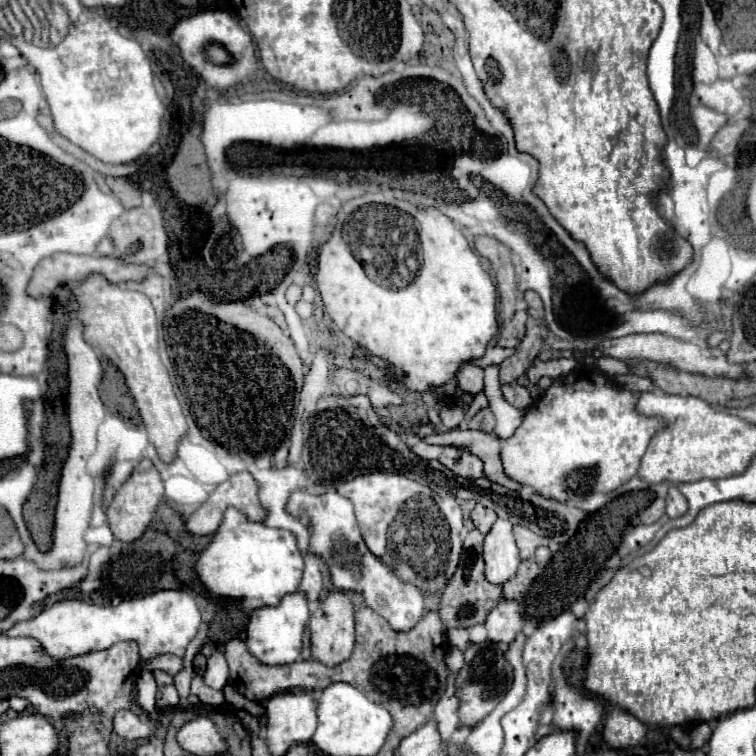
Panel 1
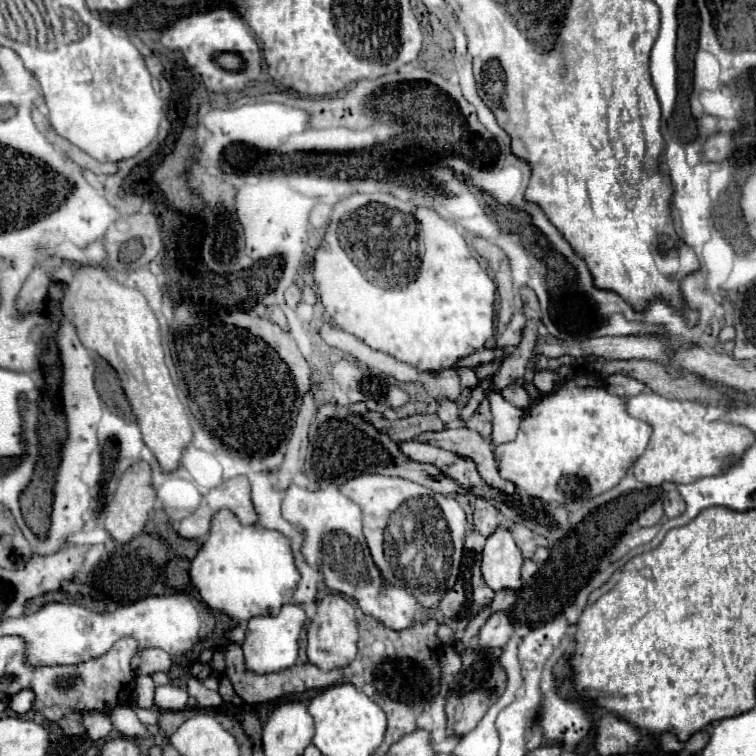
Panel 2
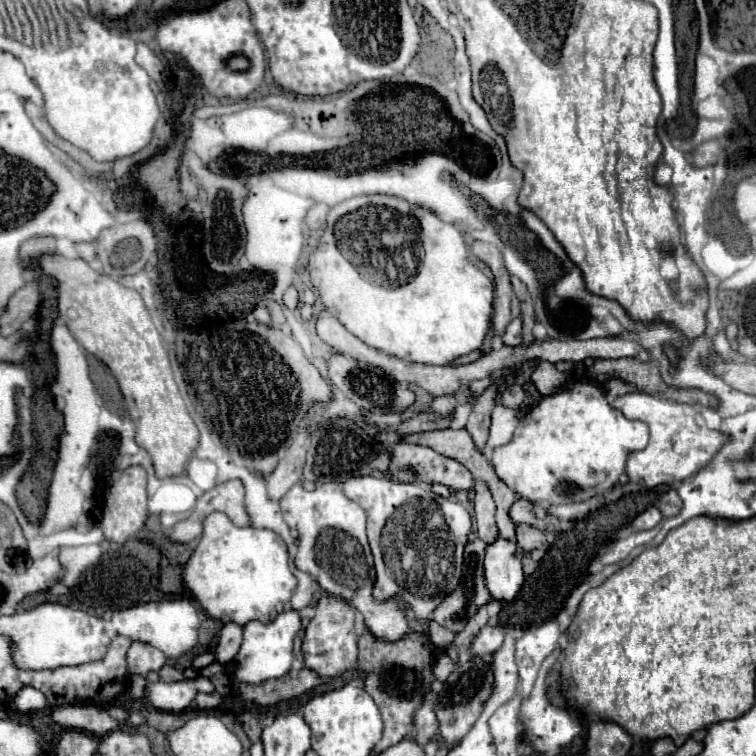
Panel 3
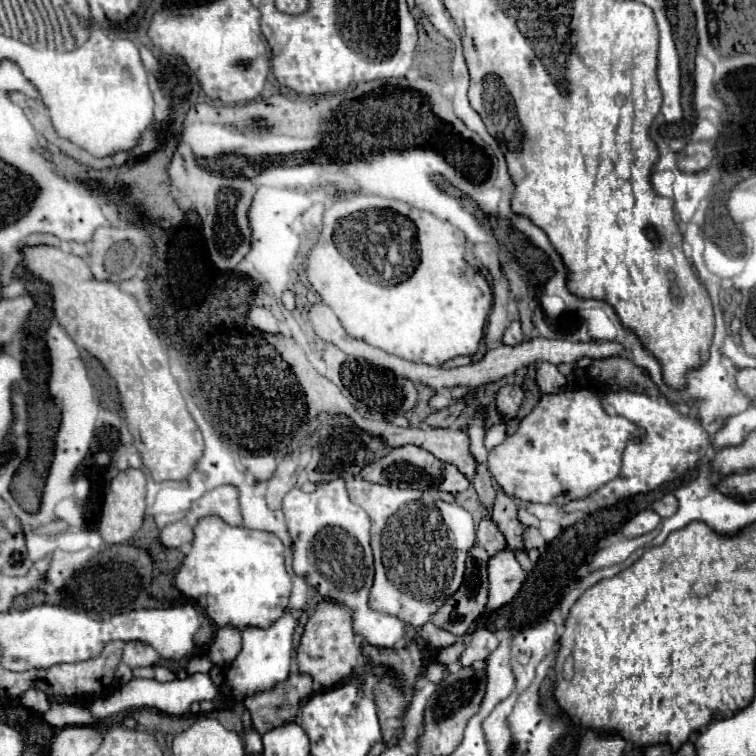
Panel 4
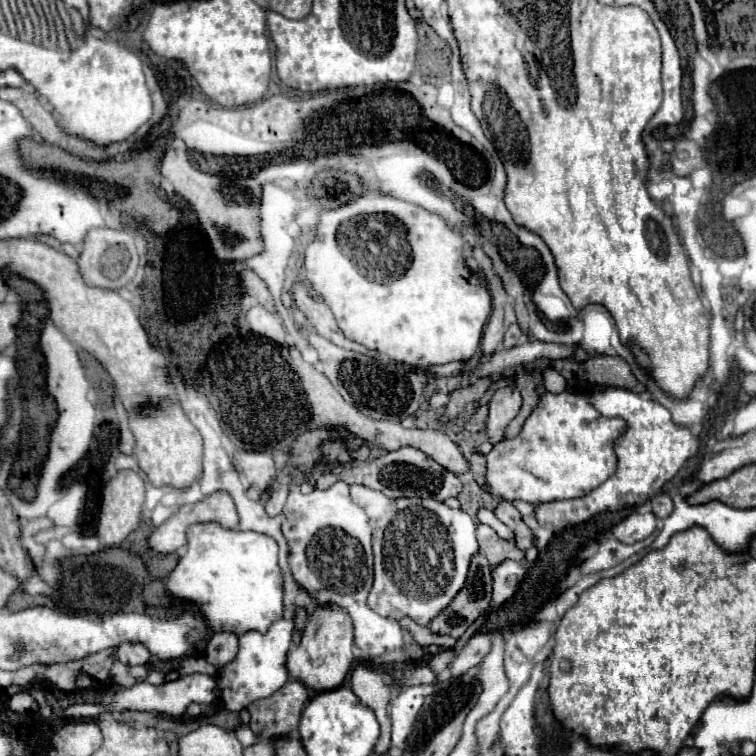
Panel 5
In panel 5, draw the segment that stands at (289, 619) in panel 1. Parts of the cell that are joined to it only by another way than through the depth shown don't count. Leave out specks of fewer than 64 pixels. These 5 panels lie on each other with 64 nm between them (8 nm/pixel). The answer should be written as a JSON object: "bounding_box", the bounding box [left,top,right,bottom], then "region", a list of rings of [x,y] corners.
{"bounding_box":[218,618,294,712],"region":[[[282,618],[274,622],[264,634],[250,630],[240,636],[238,656],[230,664],[226,664],[218,674],[218,692],[228,710],[240,712],[250,702],[266,698],[286,684],[288,680],[286,656],[292,644],[292,630],[294,630],[294,620]]]}

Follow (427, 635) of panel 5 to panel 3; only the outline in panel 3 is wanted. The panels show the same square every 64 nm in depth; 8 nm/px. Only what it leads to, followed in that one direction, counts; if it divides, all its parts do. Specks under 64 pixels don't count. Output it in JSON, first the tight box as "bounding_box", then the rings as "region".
{"bounding_box":[430,620,454,648],"region":[[[434,620],[430,622],[430,640],[432,640],[432,644],[434,646],[438,646],[438,648],[446,648],[446,646],[450,646],[452,644],[452,640],[454,640],[454,632],[450,632],[448,628],[444,628],[444,626],[440,626],[440,624],[436,624]]]}

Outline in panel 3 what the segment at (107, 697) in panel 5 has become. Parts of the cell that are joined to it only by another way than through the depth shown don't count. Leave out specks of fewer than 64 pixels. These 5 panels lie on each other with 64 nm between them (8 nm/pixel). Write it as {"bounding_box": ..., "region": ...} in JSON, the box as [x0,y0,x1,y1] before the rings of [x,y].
{"bounding_box":[128,676,214,712],"region":[[[130,676],[130,690],[128,696],[134,700],[140,700],[144,694],[148,696],[148,702],[166,712],[184,712],[190,702],[194,700],[196,692],[214,692],[214,684],[208,678],[196,678],[186,682],[148,682],[142,676]]]}

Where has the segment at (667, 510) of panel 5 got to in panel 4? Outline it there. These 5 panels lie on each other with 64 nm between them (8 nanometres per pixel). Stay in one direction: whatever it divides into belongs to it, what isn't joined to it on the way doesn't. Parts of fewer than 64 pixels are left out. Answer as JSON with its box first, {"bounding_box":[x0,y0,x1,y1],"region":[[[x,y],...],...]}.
{"bounding_box":[652,494,678,518],"region":[[[664,494],[660,500],[656,500],[656,502],[652,504],[652,508],[654,508],[662,518],[668,518],[668,516],[672,516],[672,514],[676,512],[678,500],[676,500],[674,494]]]}

